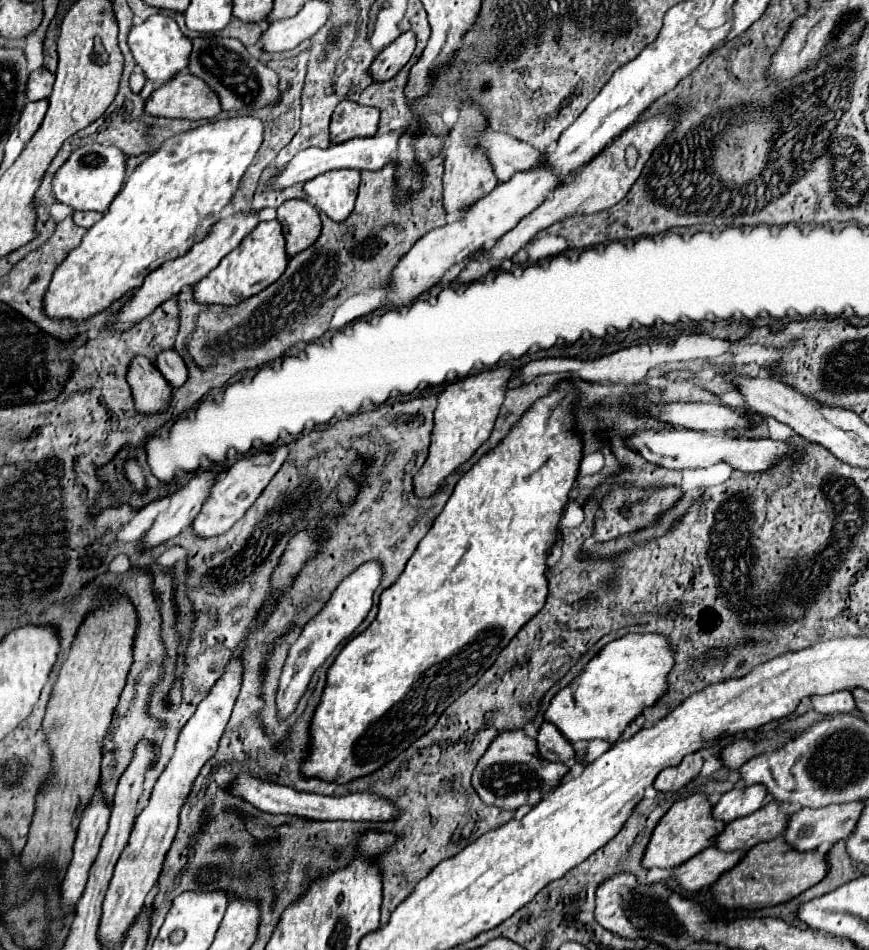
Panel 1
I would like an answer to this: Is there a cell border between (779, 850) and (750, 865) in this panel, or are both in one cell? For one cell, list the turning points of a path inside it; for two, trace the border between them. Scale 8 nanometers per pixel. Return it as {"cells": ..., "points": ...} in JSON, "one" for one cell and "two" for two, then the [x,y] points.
{"cells":"one","points":[[768,863]]}

